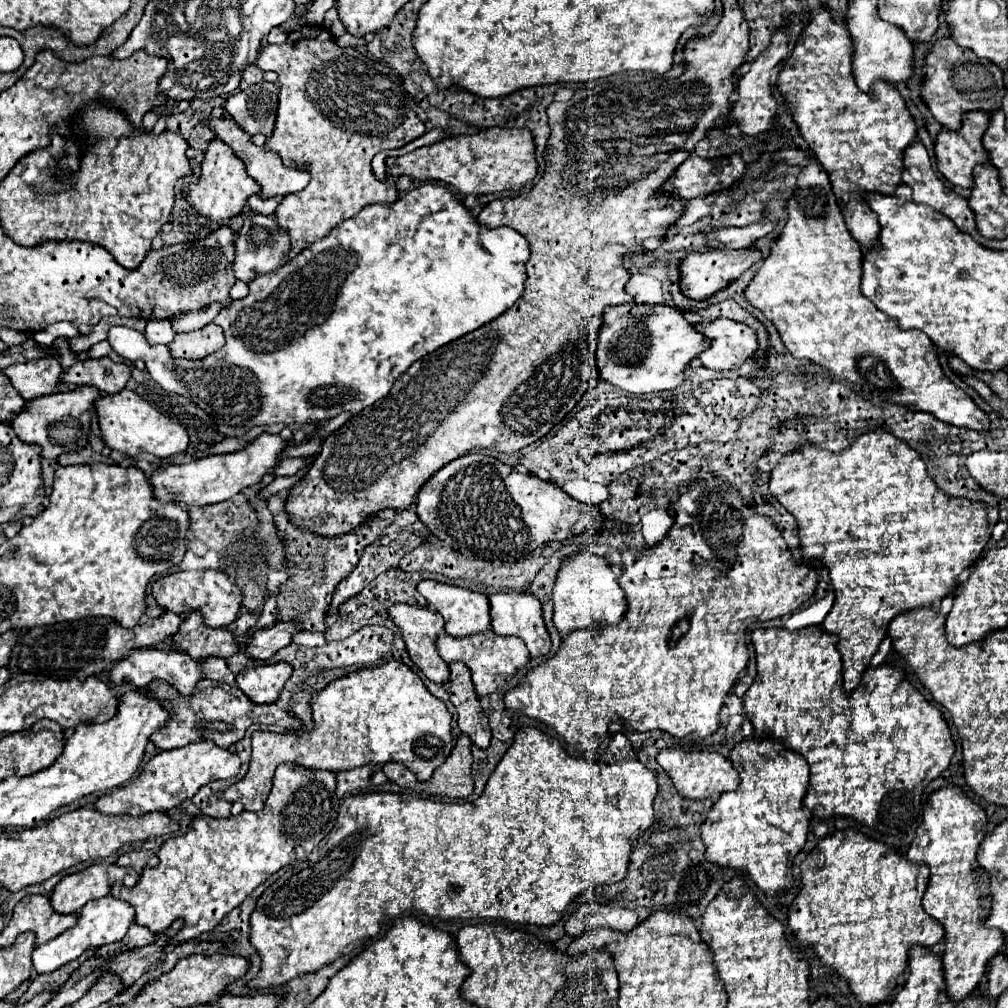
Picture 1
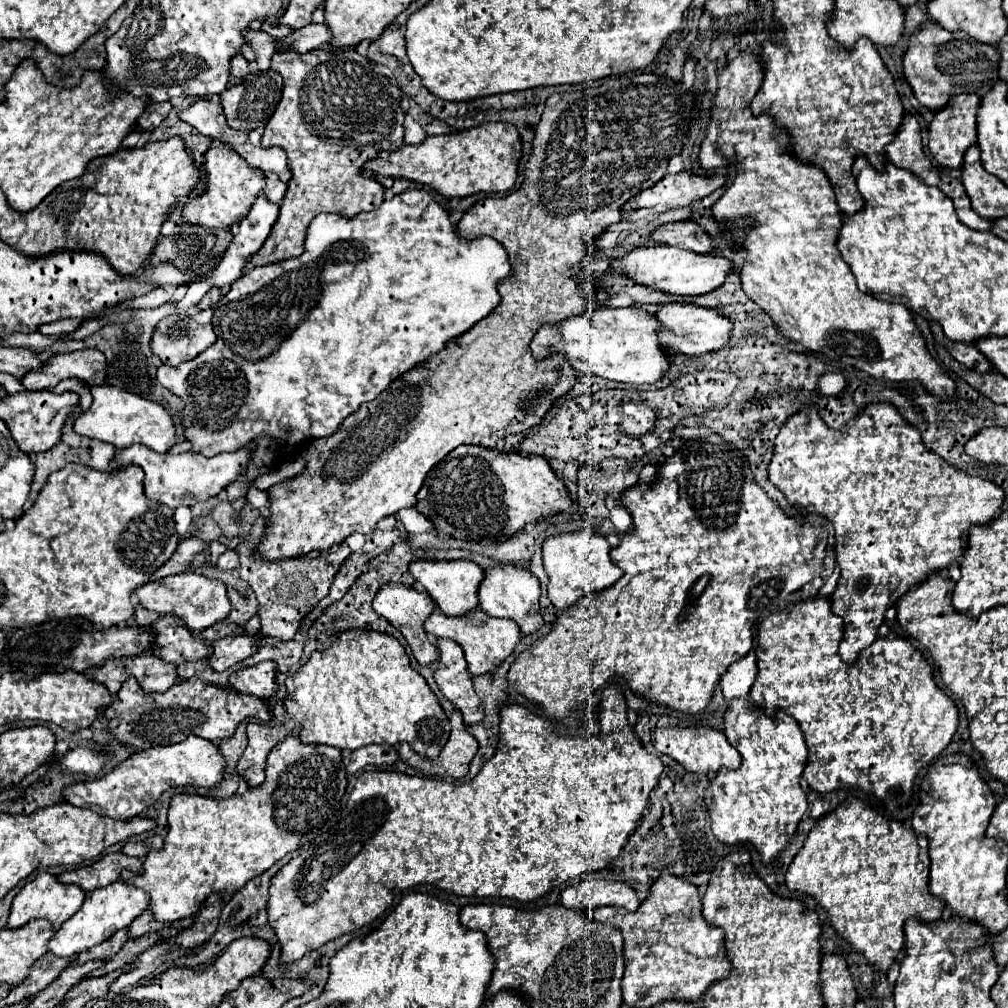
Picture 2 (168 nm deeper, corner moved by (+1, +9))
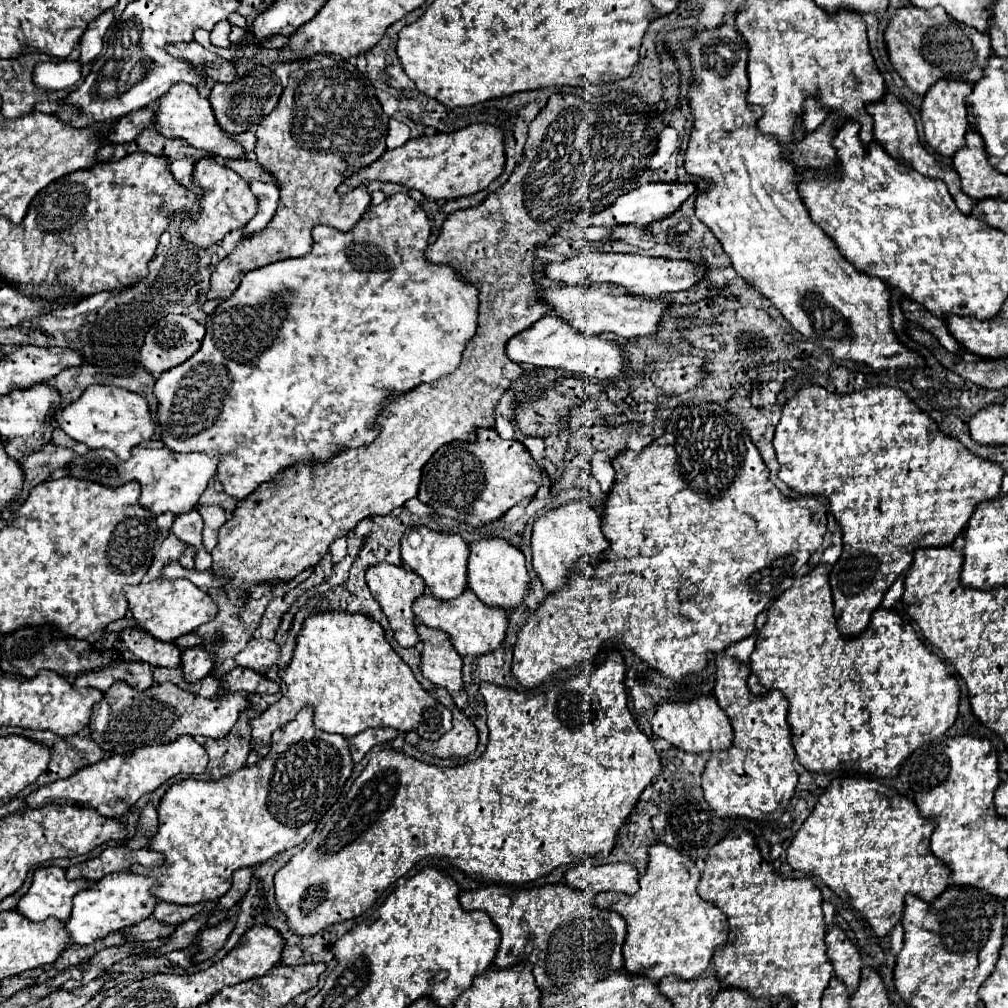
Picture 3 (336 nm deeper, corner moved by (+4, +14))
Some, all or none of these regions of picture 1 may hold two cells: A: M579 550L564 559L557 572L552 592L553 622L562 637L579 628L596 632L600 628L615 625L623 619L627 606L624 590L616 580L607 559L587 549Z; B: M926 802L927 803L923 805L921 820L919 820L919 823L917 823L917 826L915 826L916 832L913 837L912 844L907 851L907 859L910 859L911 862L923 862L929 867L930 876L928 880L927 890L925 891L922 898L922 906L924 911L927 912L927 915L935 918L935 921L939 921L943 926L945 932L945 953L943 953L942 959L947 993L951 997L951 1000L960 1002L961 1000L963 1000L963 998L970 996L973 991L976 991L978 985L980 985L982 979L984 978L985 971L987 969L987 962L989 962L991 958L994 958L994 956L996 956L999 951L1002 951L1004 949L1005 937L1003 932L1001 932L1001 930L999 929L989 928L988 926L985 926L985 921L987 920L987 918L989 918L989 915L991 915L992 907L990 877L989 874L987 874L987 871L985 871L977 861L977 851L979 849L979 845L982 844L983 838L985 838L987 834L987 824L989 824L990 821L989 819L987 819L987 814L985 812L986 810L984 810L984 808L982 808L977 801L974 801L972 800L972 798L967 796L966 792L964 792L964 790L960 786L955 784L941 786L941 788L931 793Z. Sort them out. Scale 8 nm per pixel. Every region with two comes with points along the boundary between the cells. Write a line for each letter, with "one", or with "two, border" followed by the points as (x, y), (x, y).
A: one
B: one

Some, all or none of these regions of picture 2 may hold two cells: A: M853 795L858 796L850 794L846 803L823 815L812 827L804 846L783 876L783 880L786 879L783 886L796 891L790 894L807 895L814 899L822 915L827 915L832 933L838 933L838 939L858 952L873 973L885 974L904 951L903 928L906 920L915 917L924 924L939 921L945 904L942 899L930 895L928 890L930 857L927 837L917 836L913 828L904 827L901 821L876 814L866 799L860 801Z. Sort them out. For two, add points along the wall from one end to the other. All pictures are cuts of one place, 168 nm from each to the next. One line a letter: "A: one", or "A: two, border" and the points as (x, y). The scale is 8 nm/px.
A: one

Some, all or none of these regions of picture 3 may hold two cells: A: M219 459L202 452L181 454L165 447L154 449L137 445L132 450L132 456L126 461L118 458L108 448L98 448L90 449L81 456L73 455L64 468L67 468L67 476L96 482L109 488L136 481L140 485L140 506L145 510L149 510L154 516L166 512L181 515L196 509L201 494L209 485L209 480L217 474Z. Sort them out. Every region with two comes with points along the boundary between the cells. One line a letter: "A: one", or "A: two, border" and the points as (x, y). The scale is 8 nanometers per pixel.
A: one

